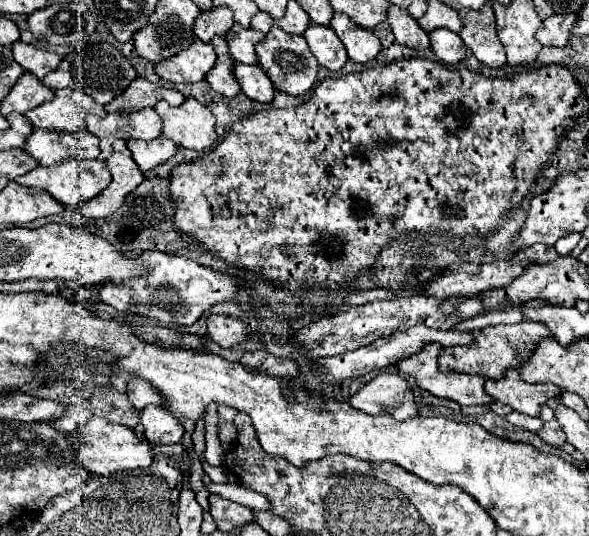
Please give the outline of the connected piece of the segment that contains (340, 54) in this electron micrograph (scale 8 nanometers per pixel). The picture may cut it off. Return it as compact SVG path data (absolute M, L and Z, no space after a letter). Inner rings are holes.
M311 23L303 37L307 39L309 49L319 65L327 67L329 71L339 71L347 63L349 57L343 49L343 43L339 41L339 37L335 37L335 31L331 27Z

